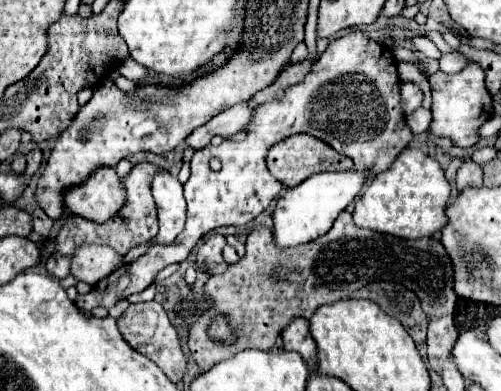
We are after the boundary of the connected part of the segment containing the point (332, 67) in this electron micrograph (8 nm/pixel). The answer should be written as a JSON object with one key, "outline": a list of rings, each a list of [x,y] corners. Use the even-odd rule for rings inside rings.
{"outline":[[[352,31],[350,35],[332,41],[302,83],[292,85],[280,99],[262,103],[256,109],[248,125],[250,133],[246,139],[224,139],[218,147],[206,145],[194,153],[190,161],[190,179],[184,183],[188,215],[180,237],[168,245],[152,245],[140,259],[122,265],[106,279],[98,281],[90,293],[78,295],[78,309],[112,309],[120,299],[144,291],[162,267],[184,261],[198,239],[208,231],[226,225],[246,225],[256,219],[284,187],[268,173],[266,153],[274,143],[290,135],[308,133],[322,139],[338,153],[348,155],[356,169],[368,167],[370,173],[386,171],[412,139],[398,105],[400,79],[396,75],[396,61],[390,49],[382,47],[374,39],[368,39],[360,31]],[[214,157],[222,163],[220,171],[210,169],[210,159]]]}

